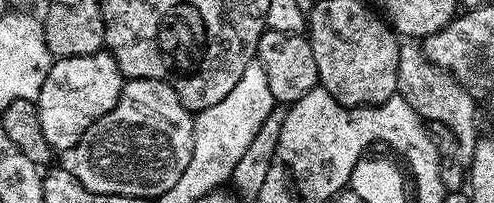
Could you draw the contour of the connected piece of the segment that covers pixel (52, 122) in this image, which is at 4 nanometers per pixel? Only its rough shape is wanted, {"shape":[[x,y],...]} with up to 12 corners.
{"shape":[[106,51],[61,57],[37,102],[41,135],[66,151],[119,101]]}

